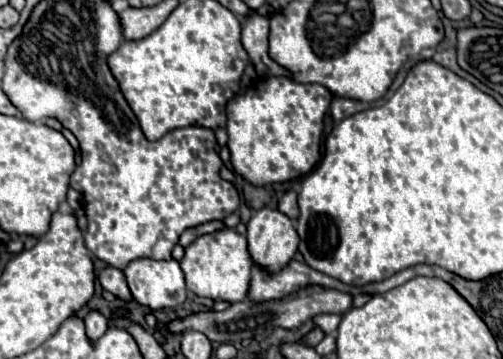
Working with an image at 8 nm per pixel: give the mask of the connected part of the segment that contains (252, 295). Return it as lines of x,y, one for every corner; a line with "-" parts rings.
293,259
285,269
281,269
275,275
267,275
255,265
251,271
247,299
253,303
271,301
277,297
285,297
285,293
293,293
293,289
301,289
301,285
325,285
325,287
347,289
337,279
311,269
307,263
299,263

